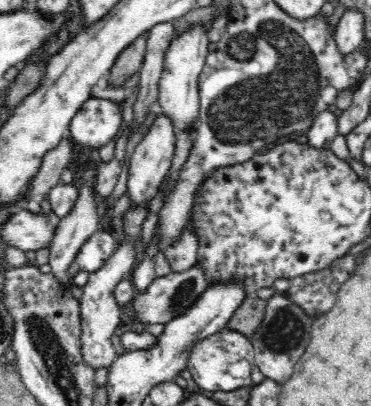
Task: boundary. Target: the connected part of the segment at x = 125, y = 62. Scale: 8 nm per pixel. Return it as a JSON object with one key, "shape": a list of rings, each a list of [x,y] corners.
{"shape":[[[150,30],[143,31],[119,53],[106,77],[107,86],[122,86],[123,79],[142,68],[145,52],[147,52],[146,42],[149,32]]]}

